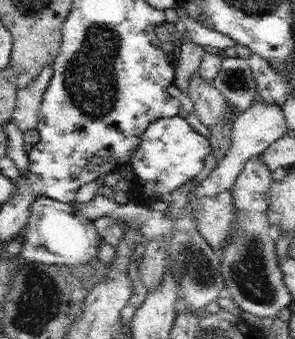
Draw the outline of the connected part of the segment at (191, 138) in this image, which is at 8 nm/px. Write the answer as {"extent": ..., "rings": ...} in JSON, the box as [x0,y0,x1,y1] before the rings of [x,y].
{"extent":[130,114,213,205],"rings":[[[185,114],[172,118],[159,118],[148,125],[141,134],[138,149],[131,157],[131,168],[136,173],[135,181],[130,182],[130,196],[138,204],[149,205],[152,201],[140,202],[135,199],[134,190],[144,191],[146,198],[155,194],[165,194],[181,186],[190,178],[197,177],[203,171],[205,159],[213,151],[209,139],[197,133],[185,119]]]}

